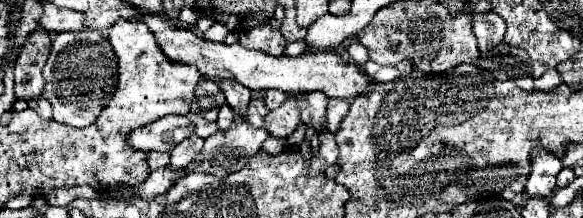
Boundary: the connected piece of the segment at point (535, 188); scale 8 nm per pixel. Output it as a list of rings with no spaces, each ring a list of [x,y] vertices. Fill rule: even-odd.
[[[540,150],[532,158],[532,172],[526,184],[530,196],[548,198],[556,190],[556,176],[564,170],[560,158],[548,150]]]

